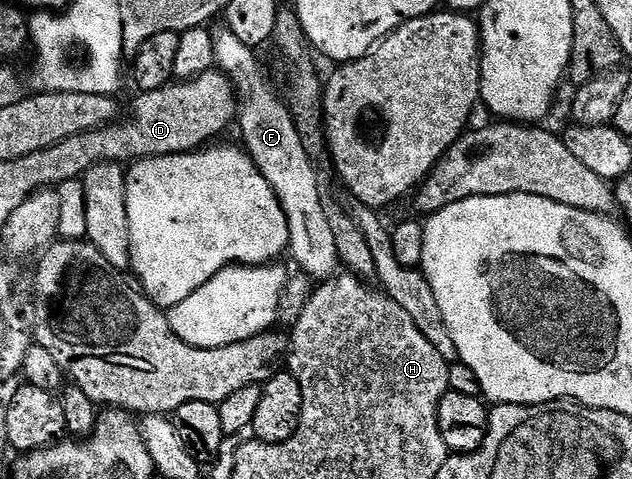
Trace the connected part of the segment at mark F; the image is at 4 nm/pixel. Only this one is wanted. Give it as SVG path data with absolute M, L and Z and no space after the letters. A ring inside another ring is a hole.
M219 25L211 31L215 42L215 67L222 71L231 81L231 86L237 92L237 127L243 134L242 146L257 165L257 169L269 181L273 193L278 197L279 204L285 215L289 227L289 255L295 258L295 263L302 274L313 281L327 281L340 270L341 264L337 257L337 244L333 241L333 233L329 230L329 221L325 218L325 211L321 209L321 184L315 173L312 159L305 153L301 145L301 137L297 133L297 125L293 125L293 117L289 113L286 102L271 89L263 80L263 71L259 68L256 52L245 41L240 41L225 25Z

